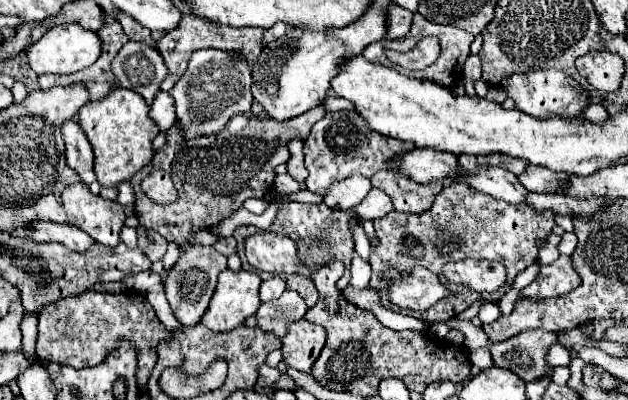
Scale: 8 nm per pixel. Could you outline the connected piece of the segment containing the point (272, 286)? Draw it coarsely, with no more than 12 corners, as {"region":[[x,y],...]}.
{"region":[[280,276],[262,282],[260,300],[276,300],[286,290]]}

